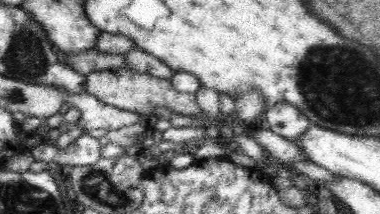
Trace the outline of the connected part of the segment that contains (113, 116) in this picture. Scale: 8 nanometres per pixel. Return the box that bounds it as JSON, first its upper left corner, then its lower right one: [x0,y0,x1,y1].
[65,92,146,129]

